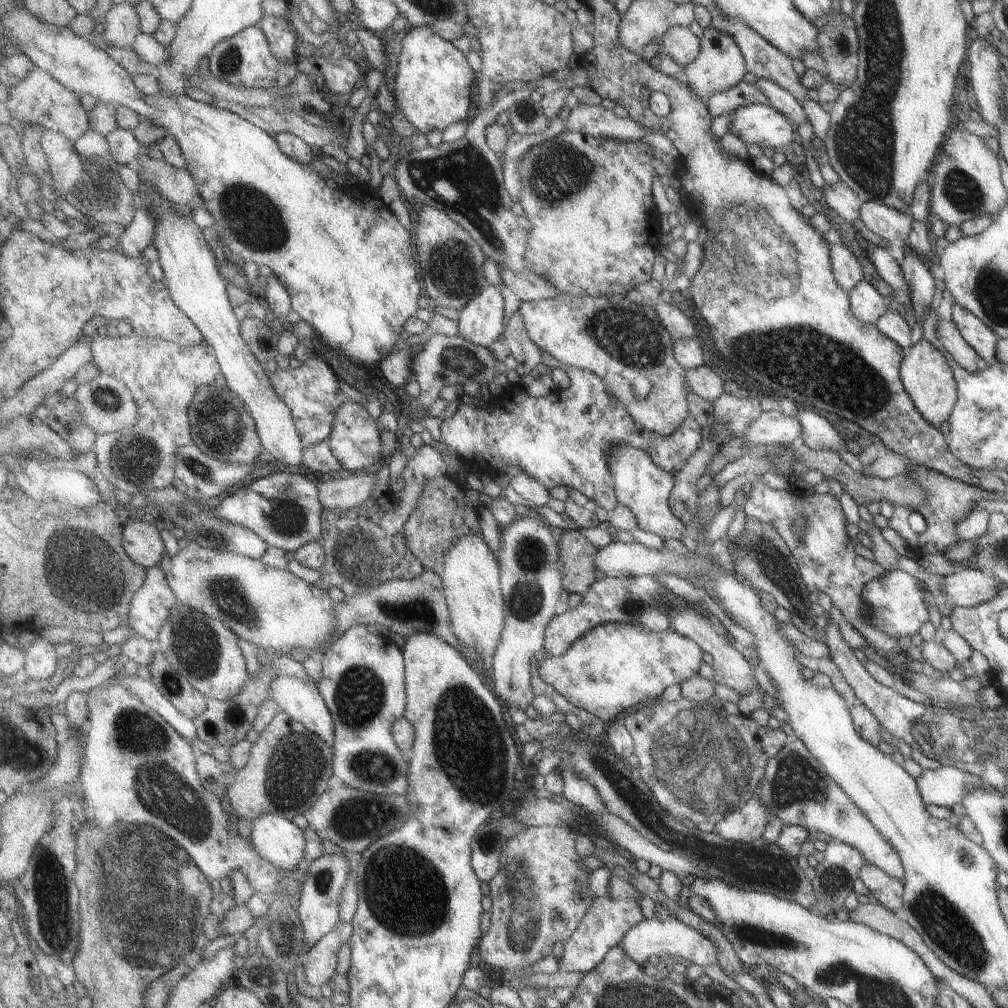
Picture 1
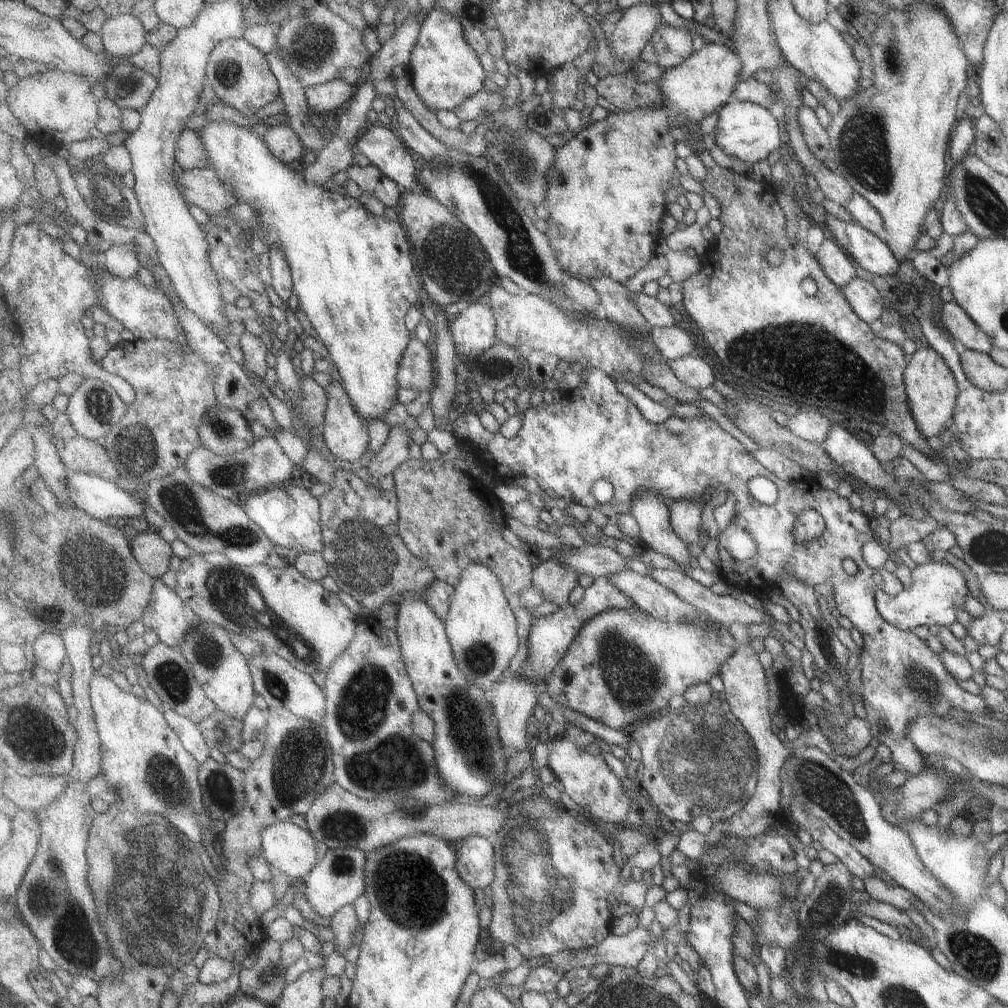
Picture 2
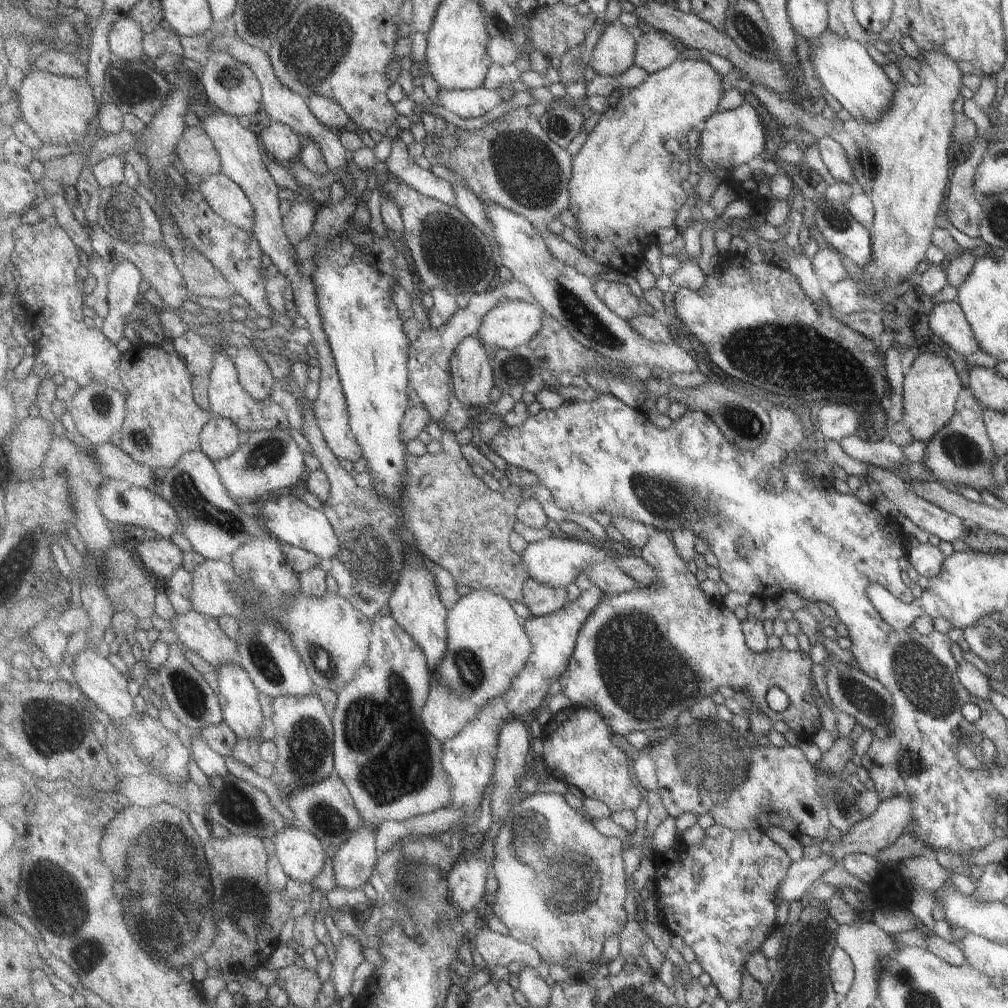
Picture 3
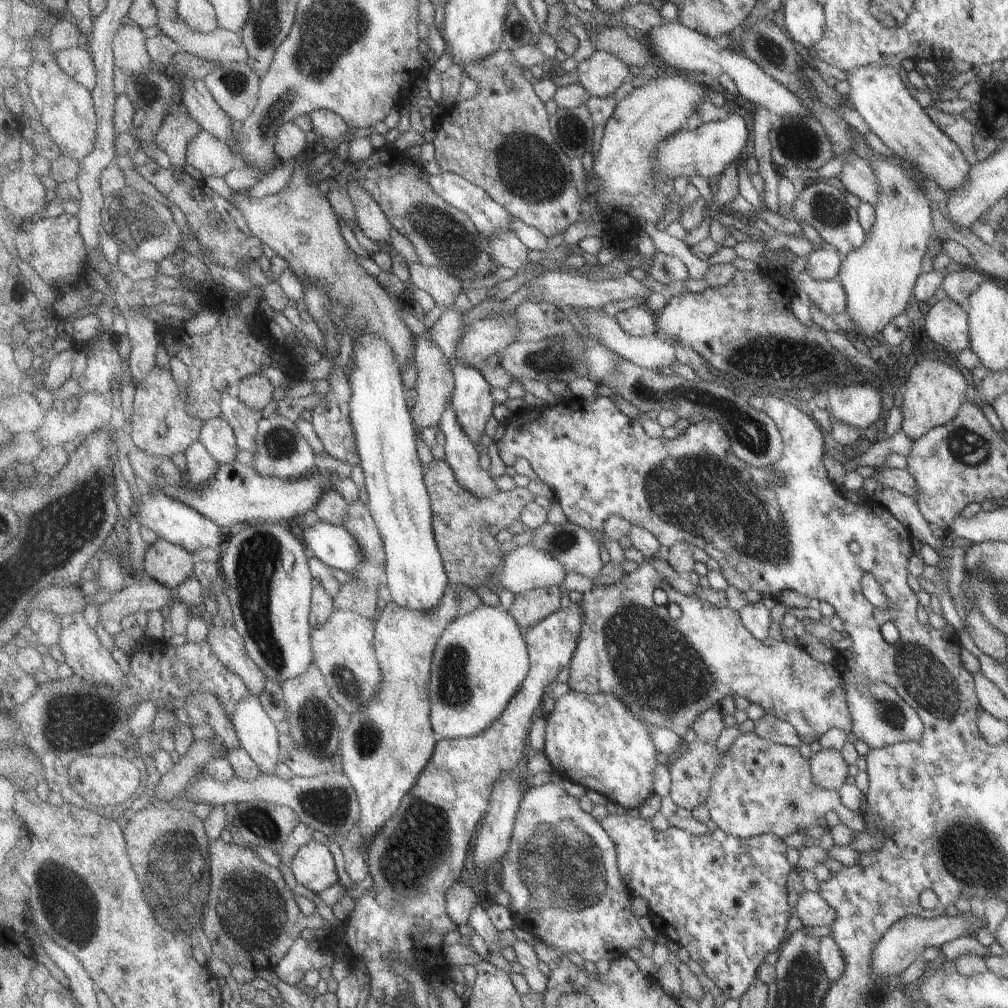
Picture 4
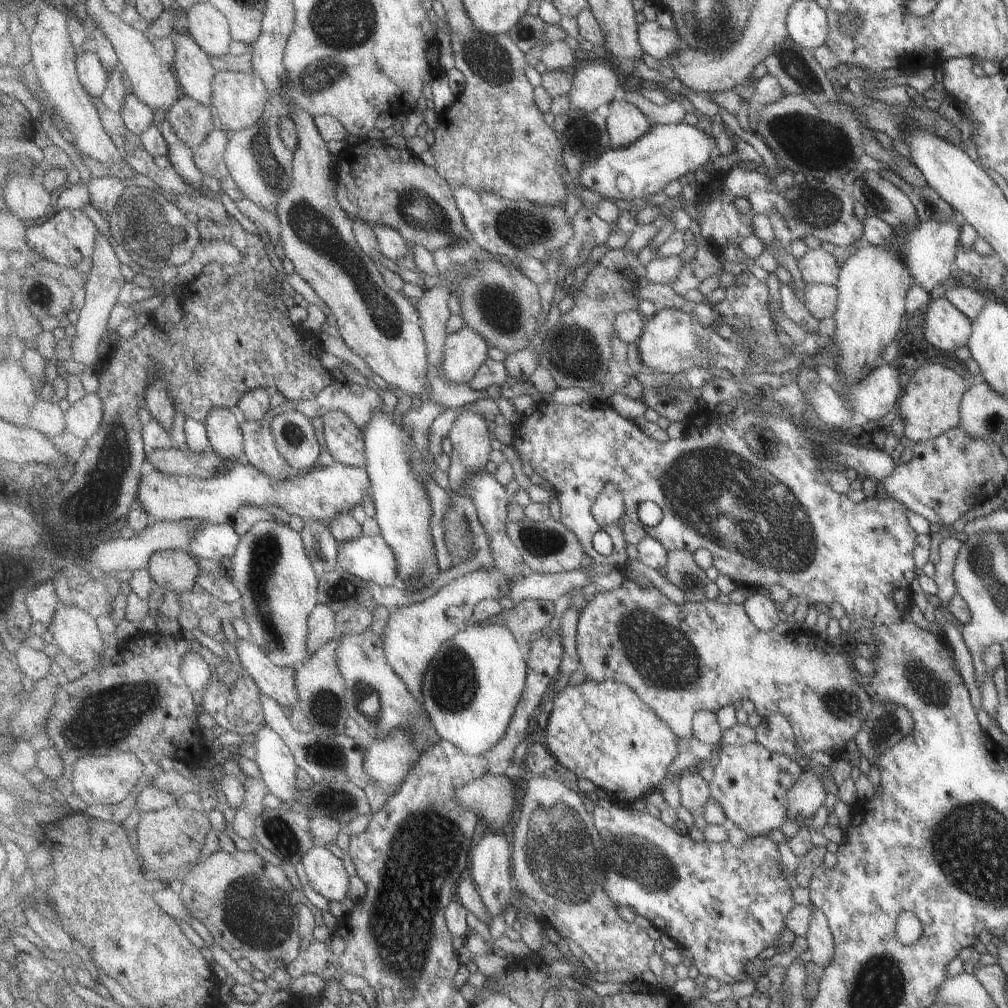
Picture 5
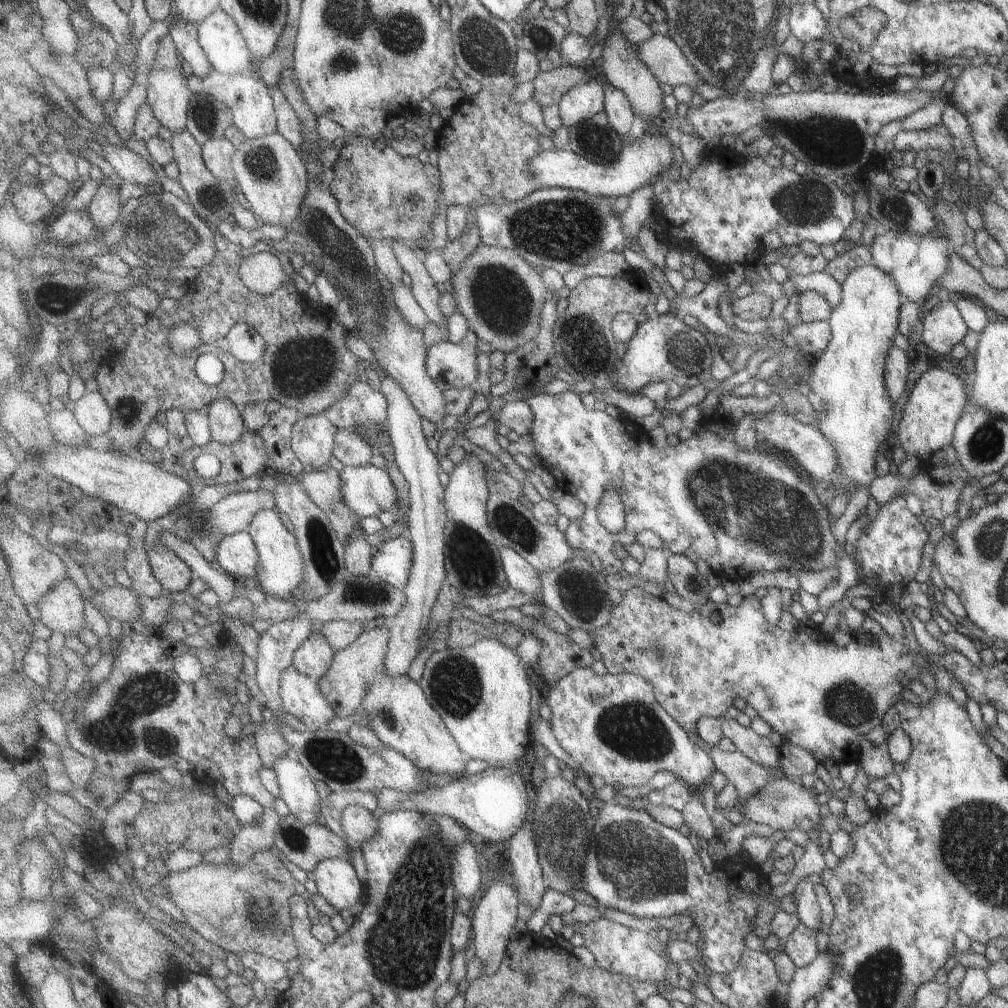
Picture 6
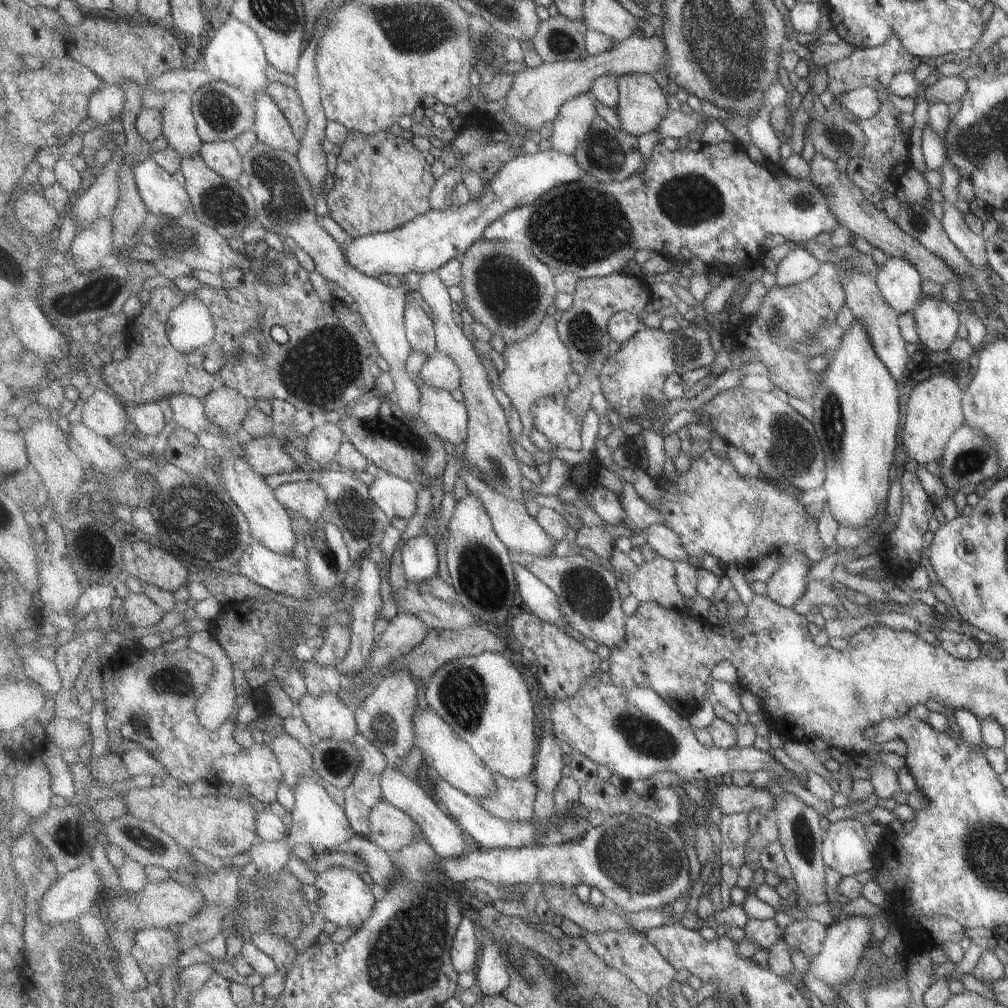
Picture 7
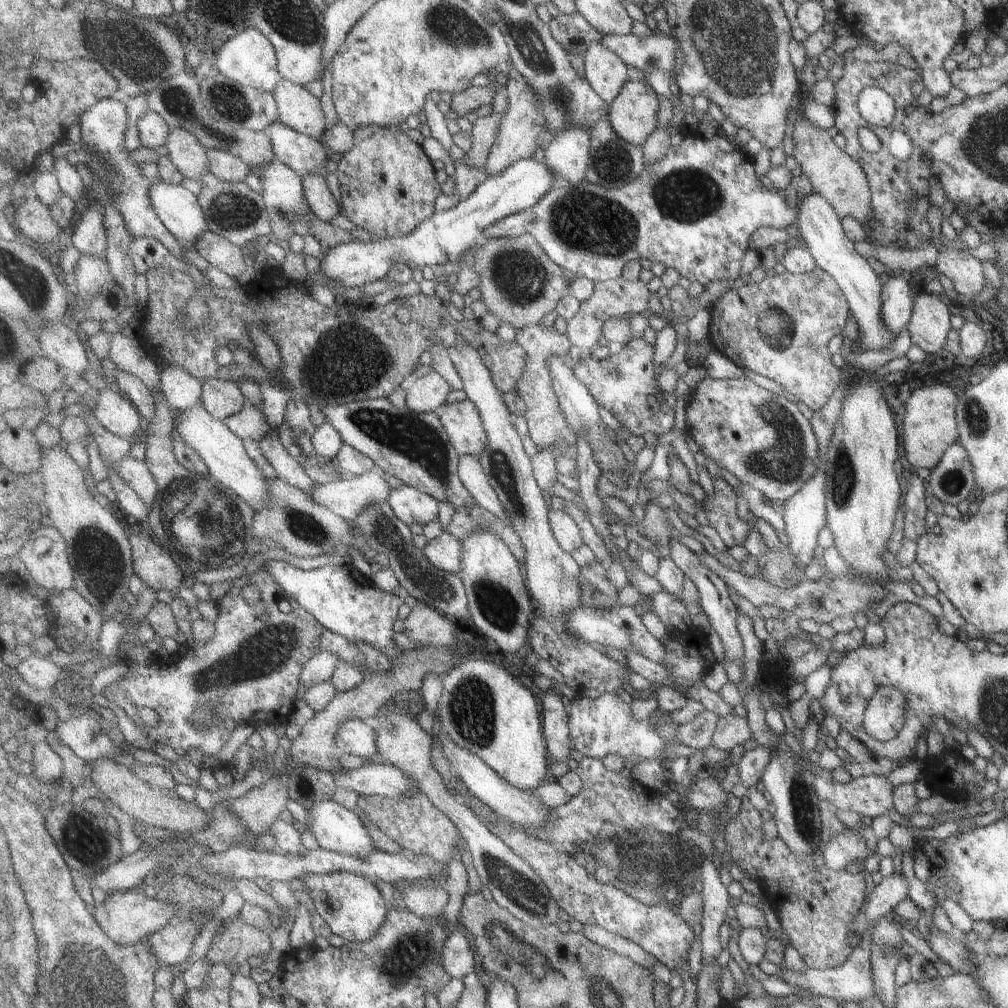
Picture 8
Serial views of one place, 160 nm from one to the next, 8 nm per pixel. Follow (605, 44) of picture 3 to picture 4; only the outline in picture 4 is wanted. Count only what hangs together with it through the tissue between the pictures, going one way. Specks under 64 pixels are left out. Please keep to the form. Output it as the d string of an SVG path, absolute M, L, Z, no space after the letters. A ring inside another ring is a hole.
M593 52L589 59L577 66L578 82L590 96L610 97L623 82L629 81L629 65L613 53Z

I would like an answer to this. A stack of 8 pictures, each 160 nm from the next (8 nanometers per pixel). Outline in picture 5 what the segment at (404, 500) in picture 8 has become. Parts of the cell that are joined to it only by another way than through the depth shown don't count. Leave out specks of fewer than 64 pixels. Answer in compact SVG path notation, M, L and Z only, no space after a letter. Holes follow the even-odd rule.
M237 460L208 479L146 468L140 478L137 500L151 521L199 519L209 523L231 522L241 506L255 504L285 523L289 516L327 520L330 533L341 544L363 535L361 524L350 512L356 507L359 509L367 495L372 498L371 479L365 467L352 467L334 461L329 466L317 466L308 472L297 473L293 478L277 480L253 465L244 465Z

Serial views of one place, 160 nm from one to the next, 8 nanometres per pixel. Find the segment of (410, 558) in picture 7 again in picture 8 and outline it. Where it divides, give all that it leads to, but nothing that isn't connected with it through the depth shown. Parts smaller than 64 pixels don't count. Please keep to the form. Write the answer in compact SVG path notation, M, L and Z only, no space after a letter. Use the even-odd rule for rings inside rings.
M442 532L440 536L429 540L420 549L421 554L442 572L461 572L461 560L464 557L463 544L449 532Z

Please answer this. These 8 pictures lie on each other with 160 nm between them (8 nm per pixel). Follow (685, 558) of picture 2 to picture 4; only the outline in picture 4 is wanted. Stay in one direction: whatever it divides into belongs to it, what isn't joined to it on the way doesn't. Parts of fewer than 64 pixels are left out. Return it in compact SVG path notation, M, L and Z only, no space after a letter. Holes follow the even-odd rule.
M643 563L641 566L633 566L630 571L627 570L627 574L615 584L607 586L598 586L590 591L582 594L579 601L584 610L584 623L582 626L582 633L580 636L580 642L577 645L576 652L573 655L572 662L569 664L569 678L567 684L570 689L580 693L613 693L619 698L625 701L625 704L629 705L629 708L640 718L640 721L653 725L657 728L671 729L673 732L680 734L681 736L688 737L687 730L691 729L693 723L700 718L701 713L706 710L712 709L719 705L719 702L727 696L742 696L749 702L760 705L766 713L777 716L777 718L790 722L800 734L801 740L807 745L813 744L815 740L821 740L821 736L831 730L831 728L839 728L845 733L852 732L854 724L852 712L848 705L848 698L846 697L846 682L843 680L839 668L836 663L824 663L818 661L816 657L811 656L805 647L799 644L792 644L784 642L782 640L773 640L773 638L767 637L764 641L754 637L750 630L743 624L740 612L728 606L723 608L717 608L708 601L699 599L699 597L692 595L681 594L663 580L663 576L655 570L655 566L651 564ZM661 588L667 593L668 600L664 605L659 606L655 604L653 600L653 594ZM671 604L677 604L681 608L681 616L677 620L673 620L669 616L669 608Z

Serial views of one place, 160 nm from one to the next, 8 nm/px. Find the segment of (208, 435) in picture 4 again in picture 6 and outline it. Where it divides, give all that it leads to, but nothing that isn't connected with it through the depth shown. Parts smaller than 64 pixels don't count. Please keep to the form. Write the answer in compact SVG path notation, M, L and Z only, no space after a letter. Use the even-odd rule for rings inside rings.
M216 400L206 411L213 440L223 444L236 443L246 433L242 411L232 400Z

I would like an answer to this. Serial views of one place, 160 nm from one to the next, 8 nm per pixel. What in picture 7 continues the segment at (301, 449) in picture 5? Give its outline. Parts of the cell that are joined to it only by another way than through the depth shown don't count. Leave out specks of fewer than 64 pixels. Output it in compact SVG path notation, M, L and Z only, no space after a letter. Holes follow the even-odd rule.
M323 422L316 426L307 437L306 451L314 467L334 466L334 458L346 441L345 434L337 423Z

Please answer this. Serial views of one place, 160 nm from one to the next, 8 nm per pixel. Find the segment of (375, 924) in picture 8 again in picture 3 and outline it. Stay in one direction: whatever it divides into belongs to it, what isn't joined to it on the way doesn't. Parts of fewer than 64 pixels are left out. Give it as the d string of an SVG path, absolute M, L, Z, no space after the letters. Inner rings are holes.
M299 828L281 831L273 842L268 842L291 879L311 884L325 868L323 843L311 831Z

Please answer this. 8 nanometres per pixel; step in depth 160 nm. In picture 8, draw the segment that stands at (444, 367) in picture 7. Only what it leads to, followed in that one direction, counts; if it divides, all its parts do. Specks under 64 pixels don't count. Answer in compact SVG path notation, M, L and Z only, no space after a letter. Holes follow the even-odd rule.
M433 369L406 390L406 406L414 412L435 413L437 408L448 401L452 390L449 380Z

